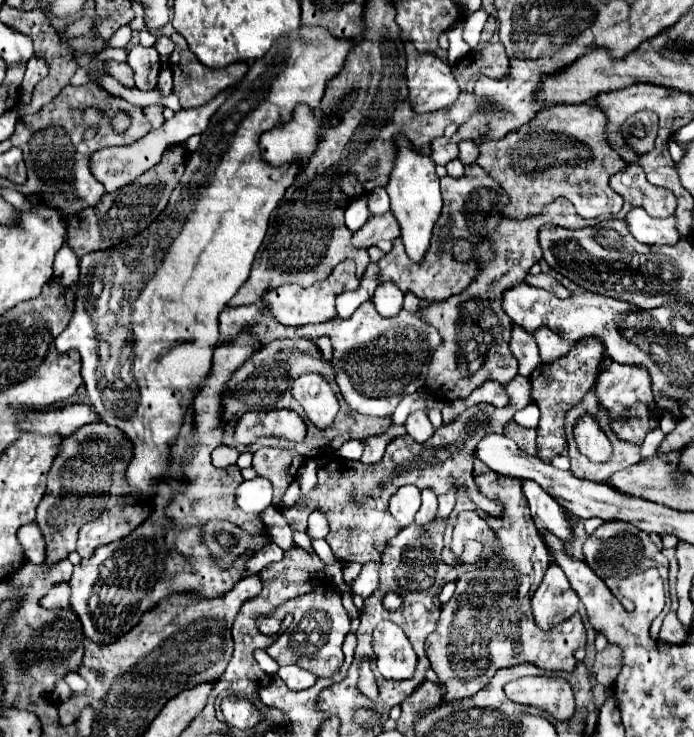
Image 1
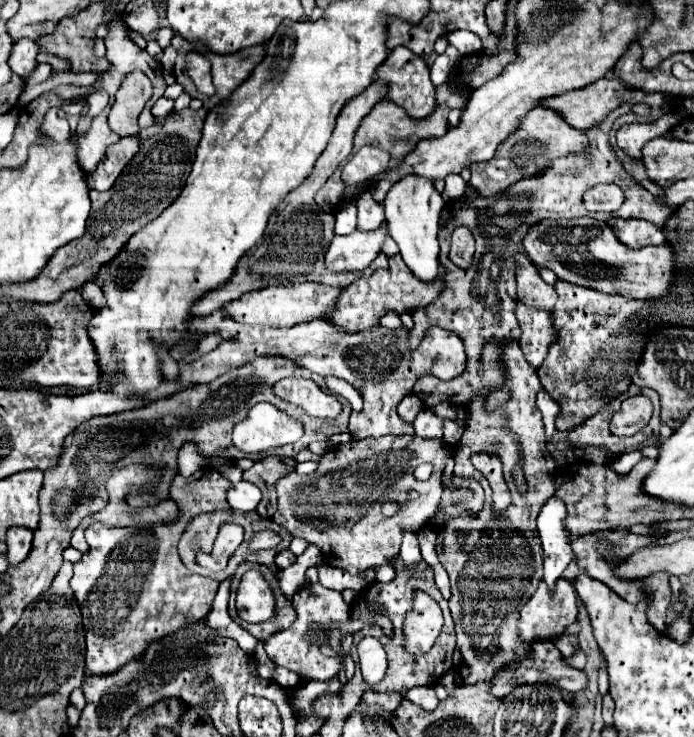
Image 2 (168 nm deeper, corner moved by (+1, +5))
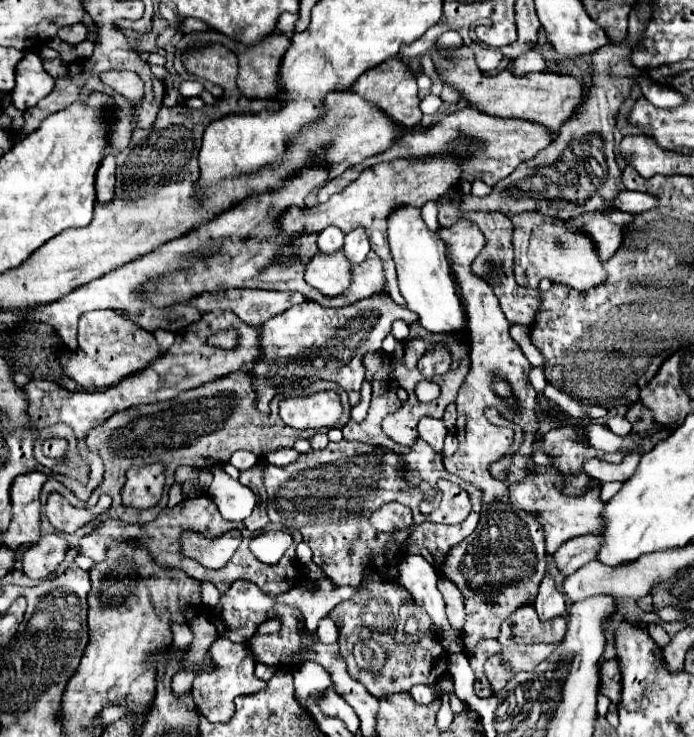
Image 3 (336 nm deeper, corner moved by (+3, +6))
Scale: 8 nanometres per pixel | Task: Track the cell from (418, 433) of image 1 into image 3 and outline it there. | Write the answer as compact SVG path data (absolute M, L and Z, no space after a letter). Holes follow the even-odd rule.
M423 418L419 422L419 438L425 440L433 450L437 450L439 454L443 452L443 438L447 434L447 428L443 424L443 420L435 420L435 418Z

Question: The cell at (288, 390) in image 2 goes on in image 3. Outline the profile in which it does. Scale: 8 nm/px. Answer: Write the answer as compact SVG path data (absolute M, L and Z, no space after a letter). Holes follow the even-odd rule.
M331 390L308 397L289 398L281 402L279 414L287 426L293 428L329 428L341 417L339 396Z

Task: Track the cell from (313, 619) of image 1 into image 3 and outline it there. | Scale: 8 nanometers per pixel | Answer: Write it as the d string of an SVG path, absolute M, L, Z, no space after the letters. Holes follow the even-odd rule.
M275 604L269 610L267 620L279 618L281 620L281 630L275 634L265 634L265 636L253 636L249 638L247 646L255 658L255 662L279 668L291 662L293 652L299 648L299 630L297 630L297 618L301 618L301 612L293 606L283 606Z

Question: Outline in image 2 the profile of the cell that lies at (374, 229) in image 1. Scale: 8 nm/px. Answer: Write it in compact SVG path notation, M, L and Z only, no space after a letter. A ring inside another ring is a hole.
M387 223L379 225L379 231L353 231L351 235L337 235L325 255L325 265L331 271L361 271L379 253L387 237Z

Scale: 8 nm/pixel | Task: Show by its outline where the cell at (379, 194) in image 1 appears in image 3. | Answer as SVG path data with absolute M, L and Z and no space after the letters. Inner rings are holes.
M357 228L357 230L353 230L353 232L349 232L349 234L345 236L343 254L345 254L345 258L347 258L353 266L361 264L361 262L365 260L365 256L367 256L369 250L371 250L371 248L369 248L369 242L367 242L367 236L365 236L363 230Z

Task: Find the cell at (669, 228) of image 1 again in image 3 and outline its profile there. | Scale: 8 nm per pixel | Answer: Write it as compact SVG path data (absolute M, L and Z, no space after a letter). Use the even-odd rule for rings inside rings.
M611 210L611 212L587 212L577 218L565 220L565 226L573 232L583 232L595 244L597 256L605 262L609 260L623 242L623 226L633 222L631 214Z

